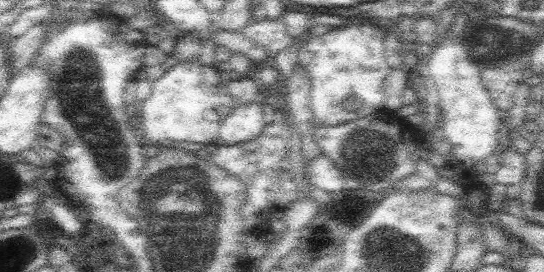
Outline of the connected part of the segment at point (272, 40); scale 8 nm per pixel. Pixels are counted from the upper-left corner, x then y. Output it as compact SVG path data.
M286 16L252 22L242 29L243 35L267 48L269 57L276 61L278 52L298 42L299 37L290 36Z

